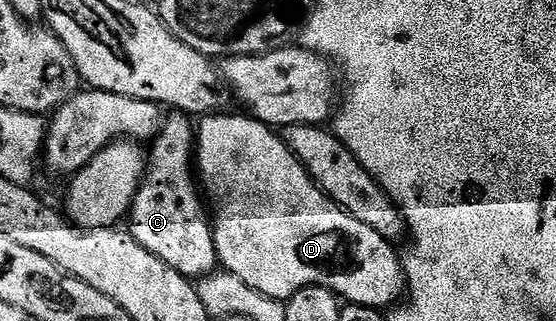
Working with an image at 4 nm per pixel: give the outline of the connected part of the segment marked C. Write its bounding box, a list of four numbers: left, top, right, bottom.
[127,114,218,281]

